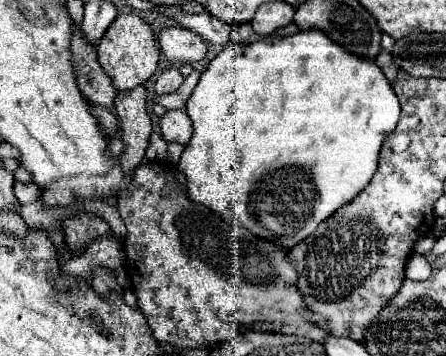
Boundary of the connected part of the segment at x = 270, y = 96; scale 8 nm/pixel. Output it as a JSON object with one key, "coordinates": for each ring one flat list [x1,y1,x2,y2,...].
{"coordinates":[[306,29,288,37,268,35,254,43,230,43,226,45,208,65,208,69,200,75,198,85,194,87,192,97,186,103,186,113,192,119,194,135,190,143,186,145,182,157,180,157,180,171,188,179,188,195,192,201,202,203,216,211,218,215,224,215,226,219,236,219,242,227,250,229,254,235,274,241,276,245,282,245,286,249,292,249,302,237,308,237,316,231,316,227,328,219,336,209,340,209,344,203,348,203,356,193,360,193,370,177,374,175,378,167,378,153,382,147,382,141,388,133,394,131,398,119,400,119,400,103,398,97,392,91,390,81,378,69,374,61,362,61,362,57,354,57,354,53,346,53,336,41,330,41,326,33,320,29]]}

